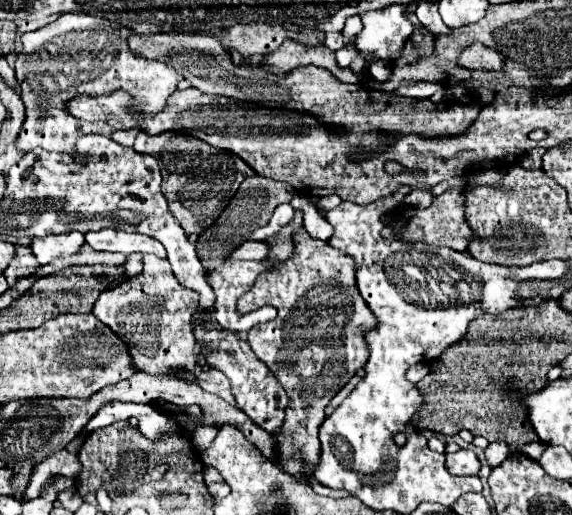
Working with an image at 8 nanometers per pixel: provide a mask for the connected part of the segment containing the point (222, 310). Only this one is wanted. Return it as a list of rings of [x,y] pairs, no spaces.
[[[225,261],[223,265],[207,271],[207,283],[211,285],[211,289],[213,289],[215,295],[217,295],[217,313],[215,313],[215,319],[217,319],[217,323],[219,323],[223,329],[229,329],[229,331],[235,331],[235,333],[237,333],[237,331],[249,331],[253,325],[257,325],[257,323],[267,323],[267,321],[271,321],[271,319],[275,317],[277,311],[275,311],[273,307],[263,307],[263,309],[253,311],[253,313],[249,313],[249,315],[245,315],[245,317],[241,317],[241,315],[237,313],[237,309],[235,309],[235,307],[237,307],[237,299],[251,289],[257,279],[257,275],[259,275],[261,271],[273,267],[273,265],[279,265],[279,263],[267,265],[267,263],[261,263],[261,261],[233,261],[233,263]]]

